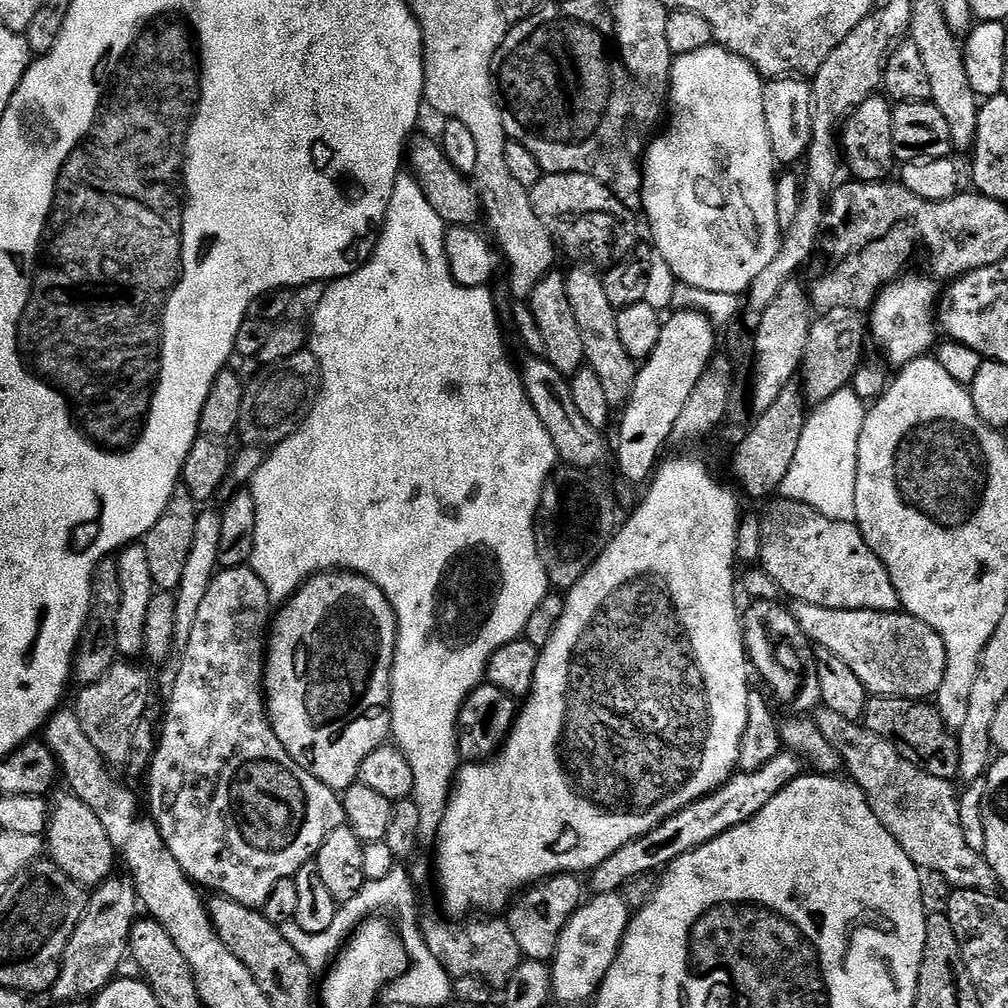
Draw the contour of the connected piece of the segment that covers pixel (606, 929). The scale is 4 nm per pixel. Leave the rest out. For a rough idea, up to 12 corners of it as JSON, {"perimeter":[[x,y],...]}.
{"perimeter":[[591,897],[559,935],[550,962],[562,1002],[593,997],[629,917]]}

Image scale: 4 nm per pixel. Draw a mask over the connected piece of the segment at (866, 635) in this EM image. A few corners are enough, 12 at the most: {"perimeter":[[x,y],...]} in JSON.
{"perimeter":[[793,601],[876,698],[937,695],[944,639],[905,612]]}

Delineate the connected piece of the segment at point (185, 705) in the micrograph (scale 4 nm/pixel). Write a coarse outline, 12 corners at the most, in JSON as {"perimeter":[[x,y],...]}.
{"perimeter":[[215,573],[148,804],[189,879],[263,909],[340,804],[264,699],[274,608]]}

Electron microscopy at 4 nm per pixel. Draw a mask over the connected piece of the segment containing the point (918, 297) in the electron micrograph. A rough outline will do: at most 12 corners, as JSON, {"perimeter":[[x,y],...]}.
{"perimeter":[[901,275],[870,306],[871,339],[903,366],[936,340],[938,291]]}

